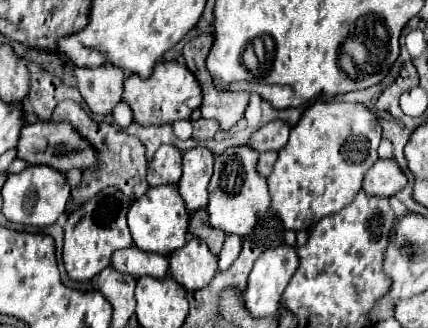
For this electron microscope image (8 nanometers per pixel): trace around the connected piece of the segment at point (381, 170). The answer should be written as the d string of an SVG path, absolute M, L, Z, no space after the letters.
M378 159L366 173L362 189L368 195L376 197L392 197L406 187L408 179L398 167L396 159Z

